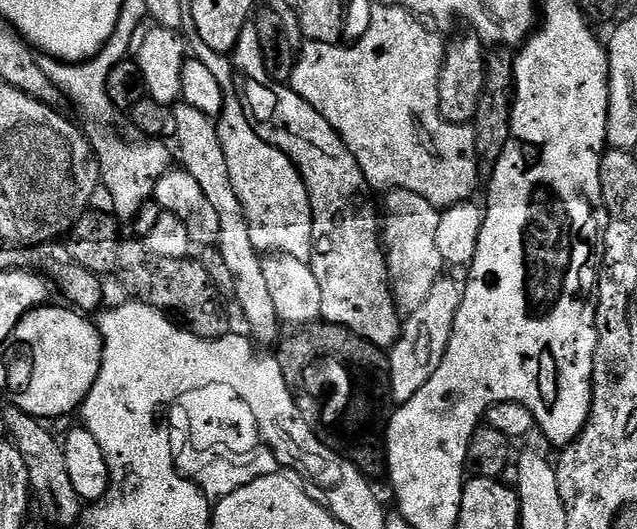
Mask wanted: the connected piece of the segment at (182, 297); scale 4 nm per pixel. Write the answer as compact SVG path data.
M161 257L153 261L159 269L151 277L149 293L138 302L147 303L153 309L162 311L168 319L179 324L184 331L191 331L202 339L223 339L232 334L231 319L227 316L228 304L218 295L213 281L195 257Z

